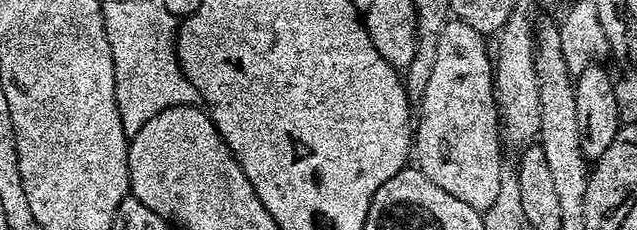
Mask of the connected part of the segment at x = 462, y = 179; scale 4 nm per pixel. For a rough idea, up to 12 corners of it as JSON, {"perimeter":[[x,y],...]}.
{"perimeter":[[445,25],[415,122],[431,184],[487,211],[503,139],[486,39]]}

